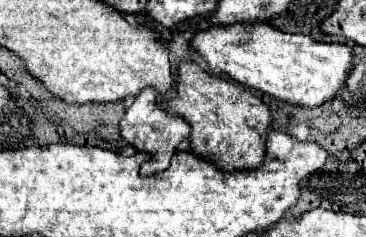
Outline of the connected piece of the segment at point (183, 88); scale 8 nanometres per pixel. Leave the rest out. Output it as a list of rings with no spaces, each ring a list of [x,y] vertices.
[[[180,62],[180,78],[176,84],[174,102],[168,102],[170,112],[186,118],[192,126],[190,148],[214,160],[222,170],[258,168],[266,154],[266,130],[272,126],[268,106],[254,96],[246,86],[208,74],[198,62]]]

